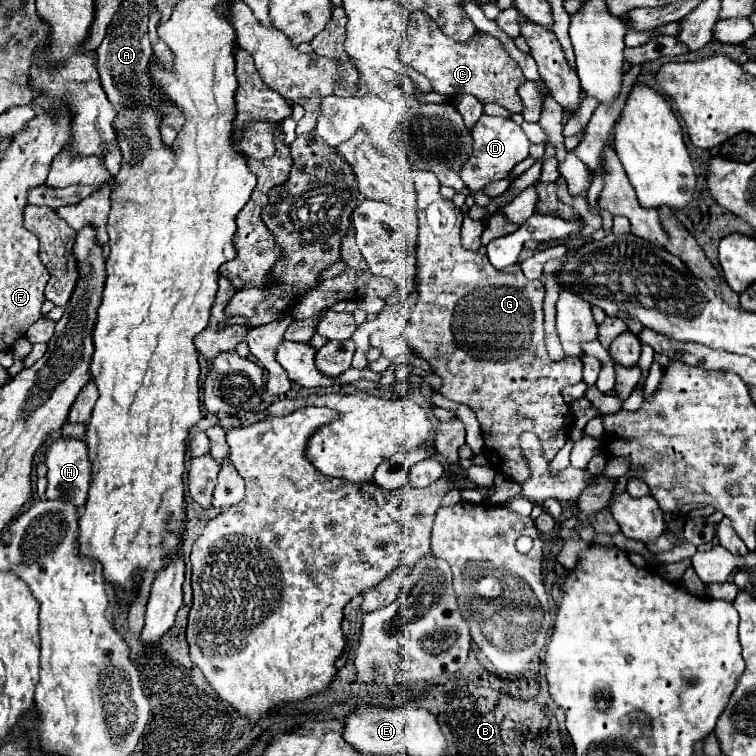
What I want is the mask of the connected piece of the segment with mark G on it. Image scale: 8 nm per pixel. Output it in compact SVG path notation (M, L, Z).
M411 167L415 191L417 191L417 219L419 219L419 239L417 239L417 277L419 277L419 301L413 307L411 321L405 329L409 347L417 351L441 377L441 393L457 403L467 405L475 411L479 421L485 453L489 453L491 465L497 461L499 473L509 479L523 483L527 479L527 465L519 451L519 435L523 431L533 431L543 443L547 459L553 459L557 451L565 445L569 437L569 427L573 425L573 413L561 397L561 389L581 381L583 363L579 357L567 357L563 361L551 361L543 339L543 283L529 281L519 265L505 269L491 267L489 259L481 253L467 251L461 245L461 223L463 215L453 205L439 195L439 181L431 171L419 171Z

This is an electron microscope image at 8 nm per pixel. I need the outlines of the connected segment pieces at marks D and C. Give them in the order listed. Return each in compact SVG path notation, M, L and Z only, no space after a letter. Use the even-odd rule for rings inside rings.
M483 115L477 125L473 127L473 153L467 159L467 163L461 167L459 175L461 181L466 183L466 187L472 192L478 192L493 181L507 179L511 169L521 163L523 159L529 157L529 139L525 137L523 129L513 123L511 119L503 117L487 117ZM485 183L485 186L483 185Z
M413 13L405 33L405 43L399 47L401 61L413 65L415 71L425 75L433 89L441 95L473 95L479 103L497 103L509 113L521 113L523 105L519 99L519 85L525 83L521 67L507 55L501 43L487 35L477 33L471 41L457 45L453 39L445 37L435 21L427 19L423 13Z

